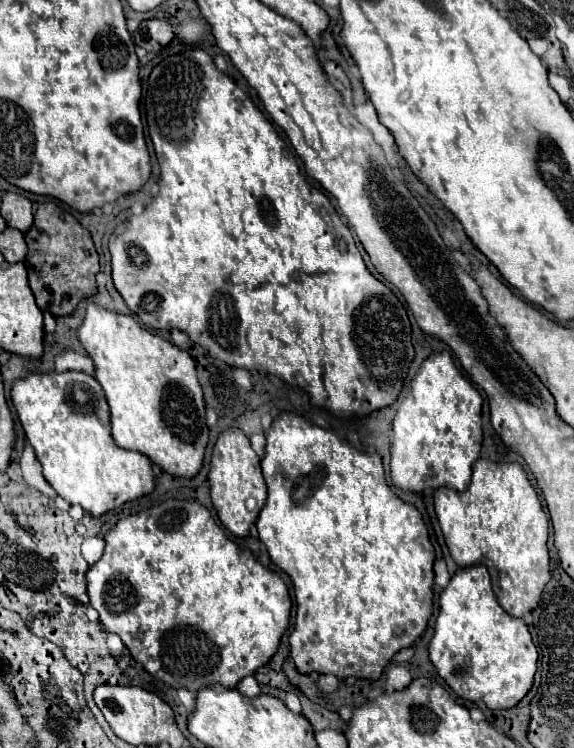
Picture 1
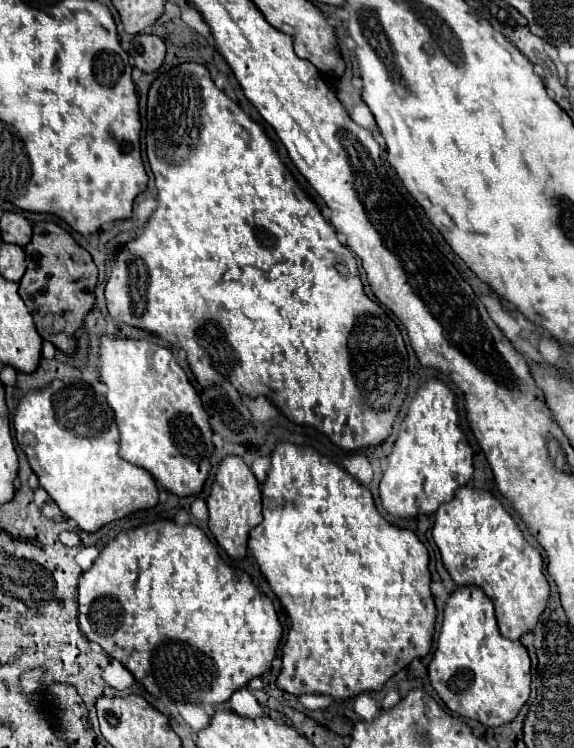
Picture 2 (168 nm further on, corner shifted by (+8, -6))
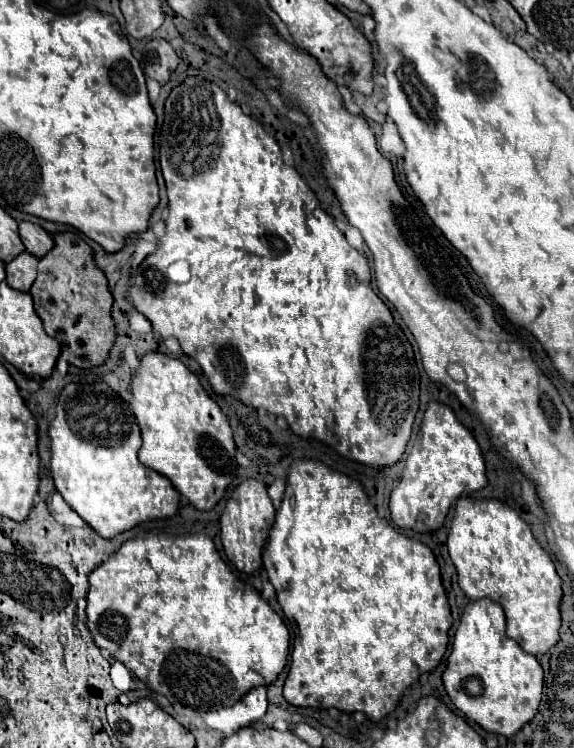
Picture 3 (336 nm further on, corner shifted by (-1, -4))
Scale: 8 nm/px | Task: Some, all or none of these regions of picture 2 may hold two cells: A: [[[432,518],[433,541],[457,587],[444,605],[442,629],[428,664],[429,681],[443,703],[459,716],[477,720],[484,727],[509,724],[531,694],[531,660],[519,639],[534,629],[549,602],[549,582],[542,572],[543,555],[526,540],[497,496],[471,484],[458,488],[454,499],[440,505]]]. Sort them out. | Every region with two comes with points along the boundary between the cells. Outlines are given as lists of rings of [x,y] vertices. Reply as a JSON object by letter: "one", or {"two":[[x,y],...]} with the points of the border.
{"A":{"two":[[457,586],[477,585],[493,604],[499,631],[506,637],[518,640]]}}

